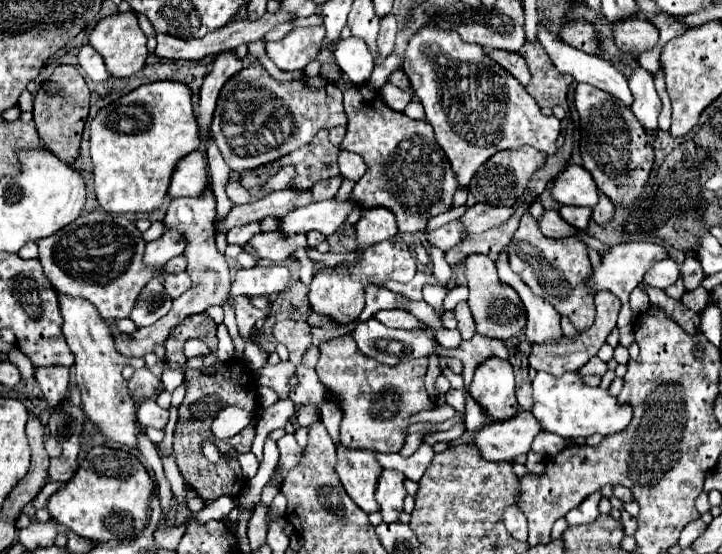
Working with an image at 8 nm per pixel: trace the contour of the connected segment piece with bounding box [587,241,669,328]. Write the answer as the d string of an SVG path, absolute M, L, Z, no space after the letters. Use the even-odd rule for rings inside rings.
M631 241L631 243L621 243L621 245L615 245L609 249L609 253L605 253L601 257L601 267L597 271L593 271L593 275L587 279L589 287L597 293L601 289L607 289L611 291L613 295L617 295L622 303L622 310L618 315L617 326L619 328L625 325L632 324L637 314L633 312L629 305L629 293L637 287L637 283L643 279L645 271L649 271L657 261L661 259L667 259L669 253L663 245L657 245L657 243L649 243L649 241Z

